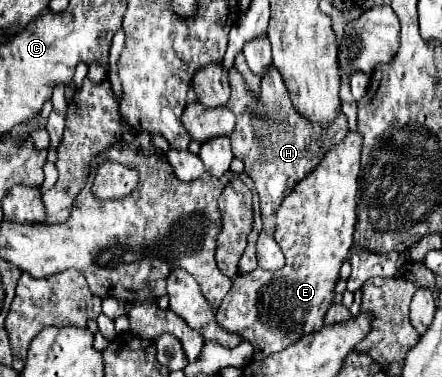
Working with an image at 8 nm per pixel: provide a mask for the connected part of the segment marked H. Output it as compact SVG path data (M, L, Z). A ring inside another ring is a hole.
M231 68L229 70L229 86L231 86L231 98L227 102L227 108L239 116L237 126L231 140L231 150L235 158L241 158L245 162L245 172L255 182L255 188L259 192L261 202L261 218L263 218L263 232L257 240L257 260L259 266L265 270L279 270L285 262L281 248L277 246L273 238L275 230L275 212L283 198L293 190L293 186L305 178L305 174L311 174L325 156L325 152L341 142L345 138L347 130L347 118L345 114L337 114L335 122L327 128L309 122L303 118L291 104L291 98L287 94L287 88L281 80L281 74L275 68L269 68L267 74L261 78L261 90L255 96L255 92L245 84L243 76Z

